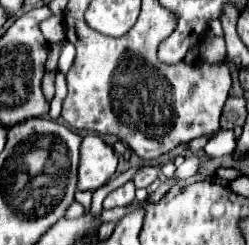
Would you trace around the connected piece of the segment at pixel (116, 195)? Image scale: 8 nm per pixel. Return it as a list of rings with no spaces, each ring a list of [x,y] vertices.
[[[128,180],[126,184],[118,186],[104,198],[104,208],[114,208],[114,206],[128,206],[134,202],[134,184]]]

